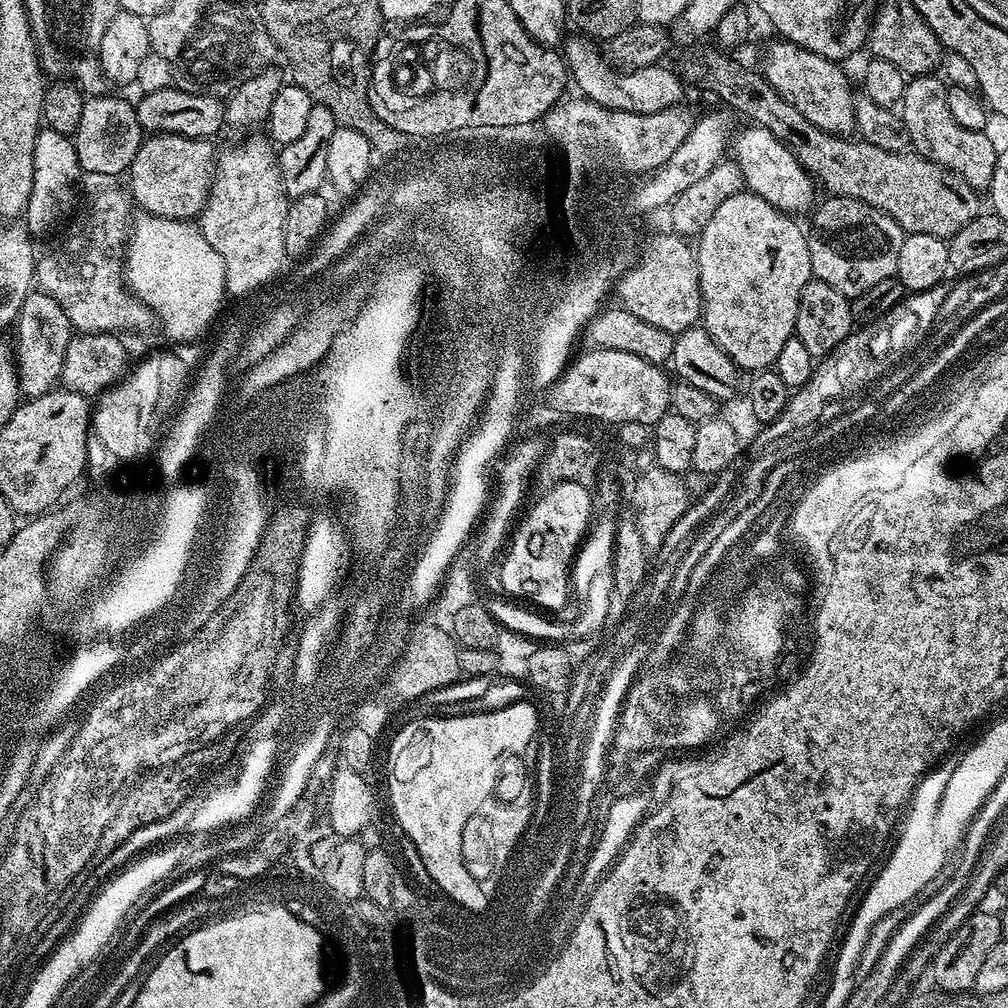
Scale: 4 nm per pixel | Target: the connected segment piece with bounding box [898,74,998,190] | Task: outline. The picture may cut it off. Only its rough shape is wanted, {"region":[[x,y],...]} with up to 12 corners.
{"region":[[939,75],[905,83],[910,148],[991,189],[998,144],[958,126]]}

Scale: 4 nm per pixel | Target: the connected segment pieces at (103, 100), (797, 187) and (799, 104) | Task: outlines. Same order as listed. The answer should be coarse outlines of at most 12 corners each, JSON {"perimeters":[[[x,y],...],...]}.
{"perimeters":[[[87,97],[72,137],[83,173],[123,175],[144,141],[135,105]],[[765,128],[742,131],[745,187],[781,212],[813,209],[814,178]],[[783,39],[762,71],[816,128],[847,137],[856,96],[835,60]]]}

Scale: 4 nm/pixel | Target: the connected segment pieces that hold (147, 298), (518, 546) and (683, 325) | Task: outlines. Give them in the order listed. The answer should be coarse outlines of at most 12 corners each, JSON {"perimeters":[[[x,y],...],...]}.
{"perimeters":[[[135,217],[123,277],[172,342],[226,300],[199,223]],[[565,480],[519,521],[501,586],[567,606],[594,496]],[[685,237],[649,244],[628,307],[673,334],[702,316]]]}

